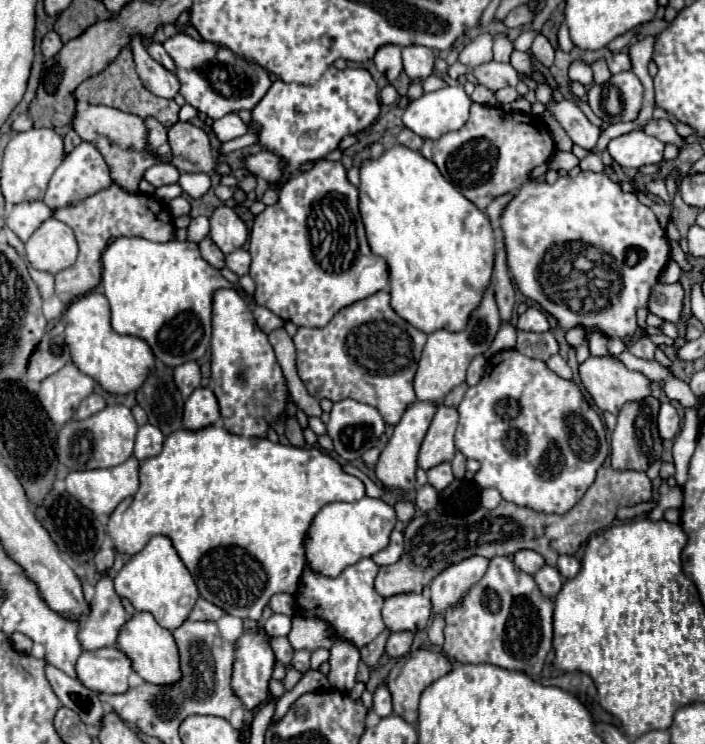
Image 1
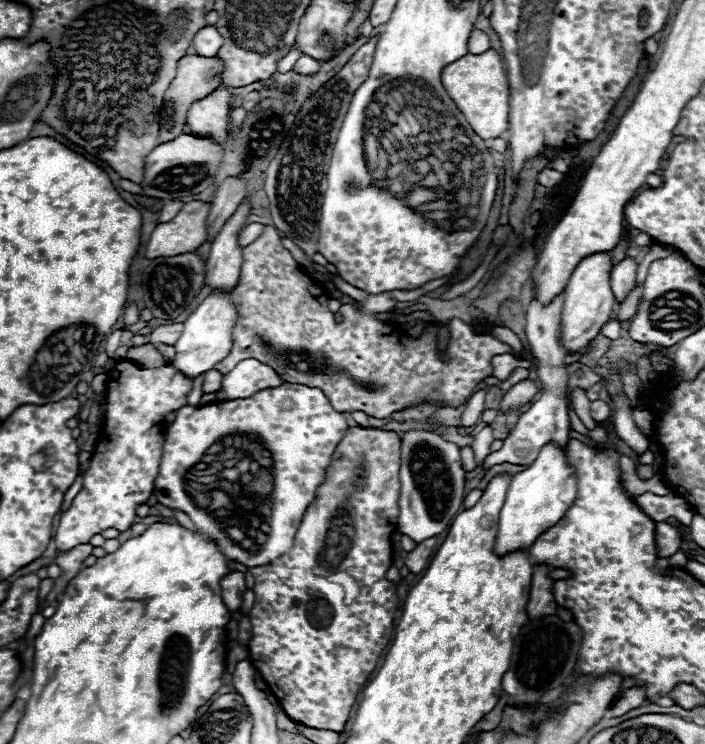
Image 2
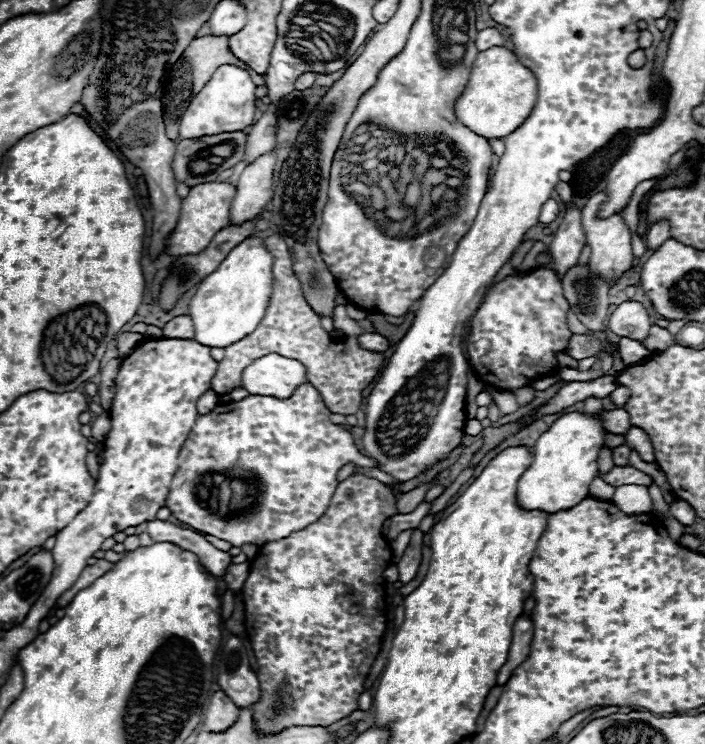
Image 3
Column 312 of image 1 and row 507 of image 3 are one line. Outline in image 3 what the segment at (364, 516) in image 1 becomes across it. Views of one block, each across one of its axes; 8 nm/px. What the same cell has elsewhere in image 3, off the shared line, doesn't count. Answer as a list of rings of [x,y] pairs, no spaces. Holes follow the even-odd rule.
[[[568,412],[560,416],[532,446],[534,460],[518,480],[516,502],[524,510],[542,510],[548,514],[568,510],[588,496],[590,482],[598,476],[598,452],[604,444],[602,418]]]

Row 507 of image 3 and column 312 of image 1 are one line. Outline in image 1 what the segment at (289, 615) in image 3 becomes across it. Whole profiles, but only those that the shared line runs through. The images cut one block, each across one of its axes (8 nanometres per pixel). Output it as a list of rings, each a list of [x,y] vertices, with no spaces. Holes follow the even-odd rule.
[[[380,290],[374,296],[364,298],[348,308],[342,308],[324,328],[298,328],[294,344],[298,356],[298,376],[302,378],[308,392],[318,400],[328,398],[332,402],[340,402],[344,398],[354,398],[364,404],[372,404],[388,424],[398,424],[406,408],[416,402],[412,380],[422,348],[426,344],[426,334],[416,330],[392,310],[390,294],[386,290]]]

